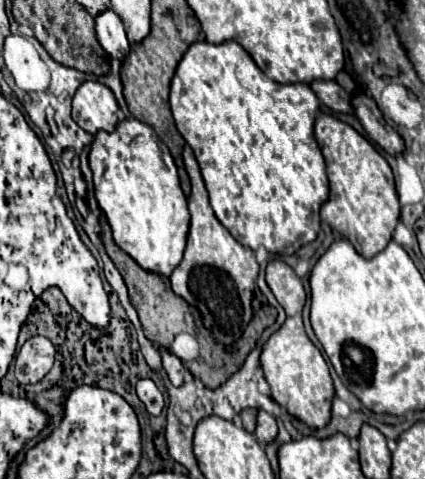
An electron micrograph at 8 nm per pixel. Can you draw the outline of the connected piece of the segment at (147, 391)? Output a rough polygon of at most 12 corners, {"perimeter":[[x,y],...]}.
{"perimeter":[[150,378],[138,380],[138,398],[152,416],[164,408],[162,392]]}

